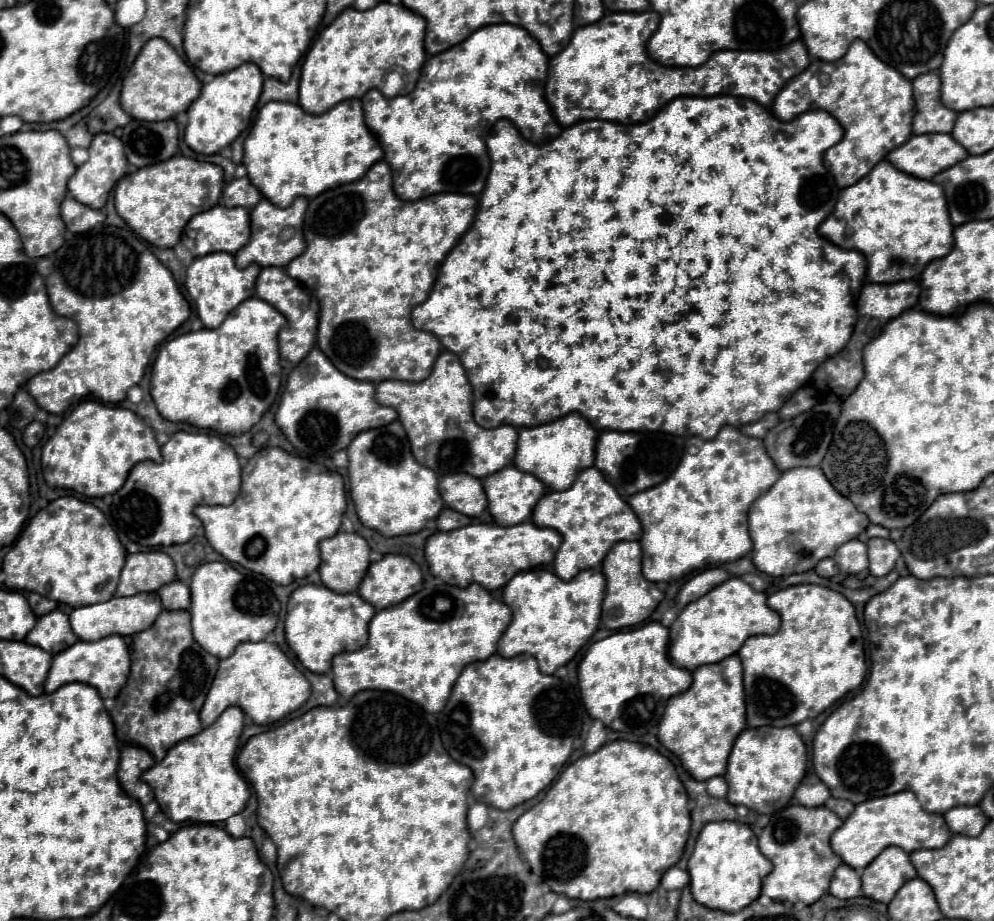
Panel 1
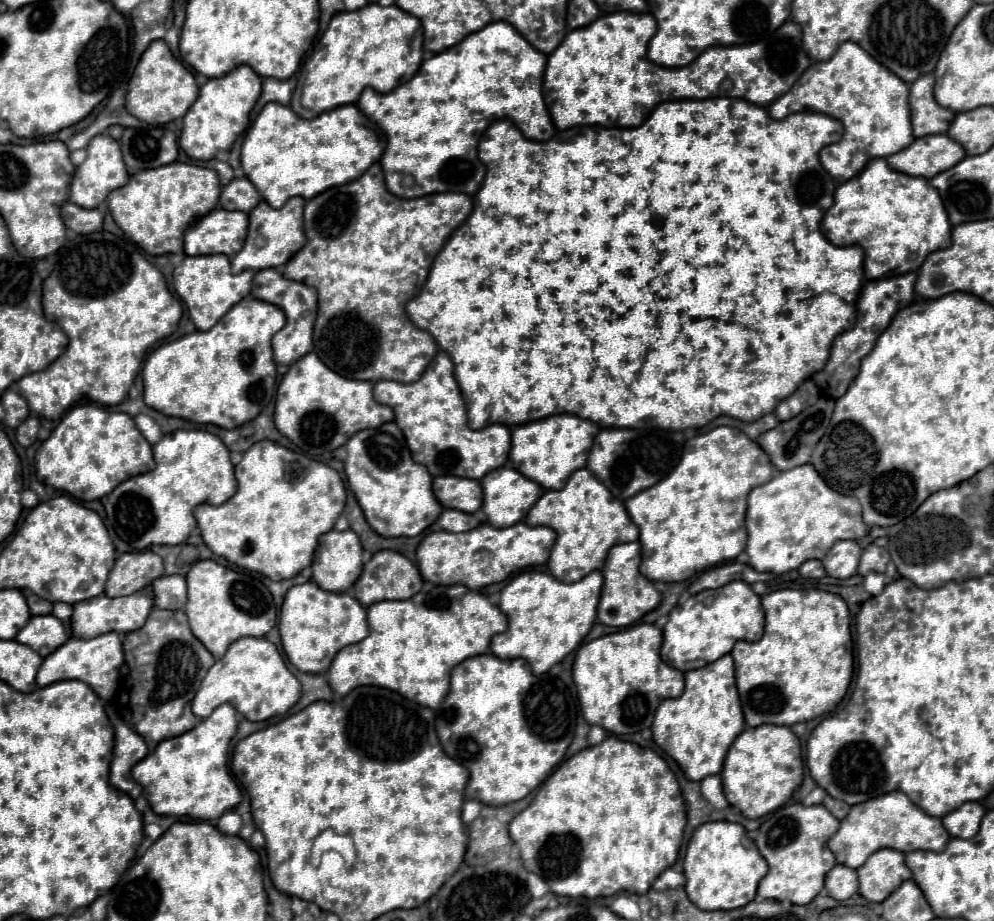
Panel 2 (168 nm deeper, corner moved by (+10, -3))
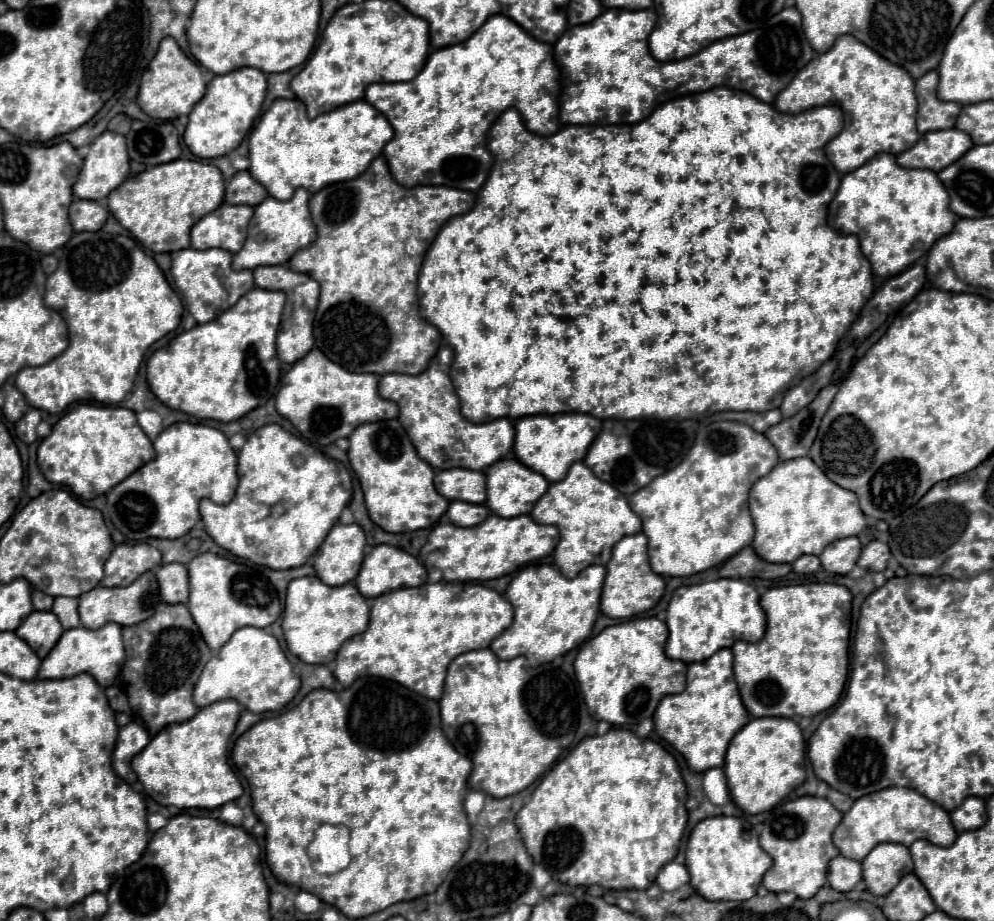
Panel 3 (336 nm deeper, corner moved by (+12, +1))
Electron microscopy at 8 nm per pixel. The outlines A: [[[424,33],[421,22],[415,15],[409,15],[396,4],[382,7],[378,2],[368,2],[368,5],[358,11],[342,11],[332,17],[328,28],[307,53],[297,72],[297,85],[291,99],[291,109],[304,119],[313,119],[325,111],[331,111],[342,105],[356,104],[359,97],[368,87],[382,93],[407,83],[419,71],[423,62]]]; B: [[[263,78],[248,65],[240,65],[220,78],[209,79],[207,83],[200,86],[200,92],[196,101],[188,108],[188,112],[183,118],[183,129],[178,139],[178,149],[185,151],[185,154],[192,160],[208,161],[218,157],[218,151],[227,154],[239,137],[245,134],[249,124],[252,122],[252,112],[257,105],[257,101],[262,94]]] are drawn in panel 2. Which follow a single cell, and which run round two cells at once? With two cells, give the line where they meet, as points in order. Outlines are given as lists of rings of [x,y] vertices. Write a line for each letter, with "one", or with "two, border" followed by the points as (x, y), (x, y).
A: one
B: one

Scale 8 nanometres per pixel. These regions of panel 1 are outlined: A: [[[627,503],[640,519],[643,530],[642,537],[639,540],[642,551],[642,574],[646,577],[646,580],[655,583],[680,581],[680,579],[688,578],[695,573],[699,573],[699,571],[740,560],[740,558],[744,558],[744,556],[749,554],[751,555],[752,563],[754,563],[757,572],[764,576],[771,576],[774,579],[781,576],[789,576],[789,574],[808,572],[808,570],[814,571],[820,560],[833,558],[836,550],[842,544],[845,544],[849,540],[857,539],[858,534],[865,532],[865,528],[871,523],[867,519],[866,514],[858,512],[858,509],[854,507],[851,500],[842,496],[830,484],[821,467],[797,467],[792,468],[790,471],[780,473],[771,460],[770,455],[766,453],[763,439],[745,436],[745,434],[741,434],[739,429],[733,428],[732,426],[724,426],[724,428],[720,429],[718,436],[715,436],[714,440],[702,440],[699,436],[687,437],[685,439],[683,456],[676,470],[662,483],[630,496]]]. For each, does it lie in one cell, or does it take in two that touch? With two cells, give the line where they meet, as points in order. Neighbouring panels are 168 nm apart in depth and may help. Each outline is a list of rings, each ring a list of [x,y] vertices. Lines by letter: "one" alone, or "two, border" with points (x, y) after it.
A: two, border (781, 473), (774, 483), (749, 506), (747, 521), (748, 533), (752, 543), (750, 553)

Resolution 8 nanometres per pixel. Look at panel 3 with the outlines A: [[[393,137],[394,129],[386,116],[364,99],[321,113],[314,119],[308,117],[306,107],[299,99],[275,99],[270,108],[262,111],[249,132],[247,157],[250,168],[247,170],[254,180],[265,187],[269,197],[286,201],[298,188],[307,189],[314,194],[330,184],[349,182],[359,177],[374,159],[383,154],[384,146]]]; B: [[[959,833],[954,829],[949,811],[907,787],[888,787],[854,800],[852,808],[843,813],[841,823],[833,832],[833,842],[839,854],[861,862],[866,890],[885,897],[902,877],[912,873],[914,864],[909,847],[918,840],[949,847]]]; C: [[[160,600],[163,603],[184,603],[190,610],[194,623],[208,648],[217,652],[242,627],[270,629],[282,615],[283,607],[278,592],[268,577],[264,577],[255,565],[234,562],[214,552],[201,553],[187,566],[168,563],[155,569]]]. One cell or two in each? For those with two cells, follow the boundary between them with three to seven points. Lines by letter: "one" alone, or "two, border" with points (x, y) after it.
A: one
B: two, border (908, 847), (897, 842), (880, 842), (860, 861)
C: two, border (187, 566), (188, 598), (185, 604)

